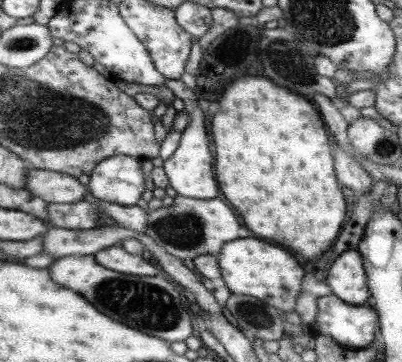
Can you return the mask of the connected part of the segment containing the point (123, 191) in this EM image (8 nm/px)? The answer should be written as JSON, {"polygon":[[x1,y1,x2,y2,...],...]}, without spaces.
{"polygon":[[116,155,99,161,90,174,88,190,98,200,134,206,144,192,140,158]]}

